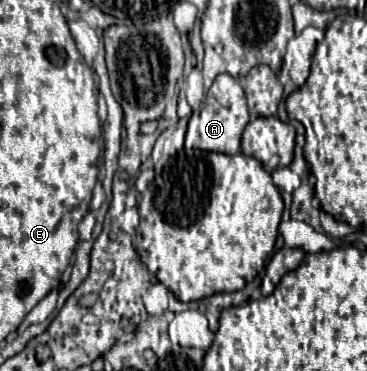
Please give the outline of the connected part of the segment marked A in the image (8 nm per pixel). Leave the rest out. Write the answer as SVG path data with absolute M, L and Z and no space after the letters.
M227 73L217 75L213 81L203 105L192 114L187 125L185 134L184 148L199 149L202 151L211 151L227 153L227 155L237 155L241 151L241 133L245 125L249 122L249 111L243 87L235 77L229 77Z

